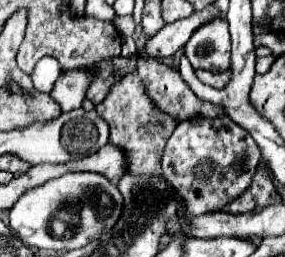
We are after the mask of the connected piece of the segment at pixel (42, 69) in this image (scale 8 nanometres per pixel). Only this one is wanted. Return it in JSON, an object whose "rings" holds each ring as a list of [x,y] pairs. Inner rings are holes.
{"rings":[[[42,57],[42,59],[36,63],[34,73],[32,73],[34,89],[44,91],[44,93],[52,91],[52,85],[54,85],[54,81],[58,79],[60,73],[62,73],[62,69],[60,69],[60,65],[58,65],[56,59],[52,59],[52,57]]]}

